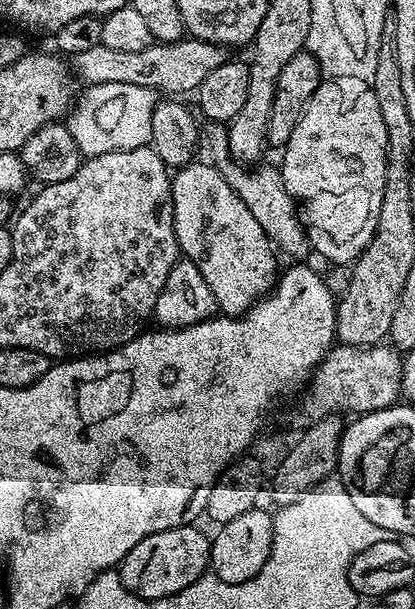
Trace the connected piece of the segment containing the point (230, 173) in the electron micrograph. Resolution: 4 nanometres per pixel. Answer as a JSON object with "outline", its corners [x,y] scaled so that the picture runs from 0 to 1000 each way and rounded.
{"outline":[[[506,199],[492,207],[489,218],[504,223],[504,245],[513,250],[508,258],[511,269],[523,273],[523,279],[537,287],[537,294],[547,294],[547,300],[559,310],[571,315],[576,327],[586,327],[586,333],[595,333],[595,346],[605,346],[605,353],[614,353],[614,361],[624,365],[624,373],[634,373],[639,388],[658,397],[660,404],[670,411],[677,409],[687,415],[699,415],[706,425],[725,425],[737,414],[747,414],[749,404],[745,401],[745,391],[735,386],[735,371],[725,368],[725,358],[720,355],[718,332],[708,330],[706,322],[687,312],[687,304],[677,297],[675,282],[665,276],[658,278],[619,278],[629,274],[610,274],[602,284],[588,284],[583,273],[573,266],[564,264],[561,258],[552,251],[552,228],[547,223],[547,212],[535,200]]]}

